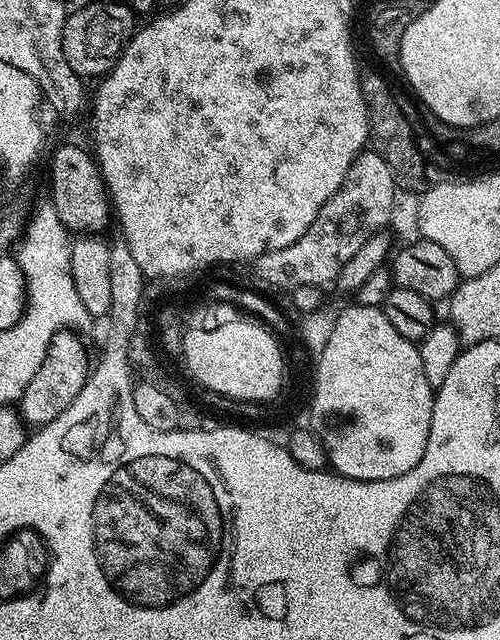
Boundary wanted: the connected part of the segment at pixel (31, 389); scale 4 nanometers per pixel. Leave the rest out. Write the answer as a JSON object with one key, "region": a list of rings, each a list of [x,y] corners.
{"region":[[[63,330],[52,338],[40,370],[36,370],[32,382],[28,382],[22,391],[20,415],[27,425],[41,426],[60,418],[60,414],[64,414],[64,410],[76,402],[76,394],[80,394],[90,379],[92,360],[86,357],[86,348],[78,336],[81,335],[77,331]]]}

